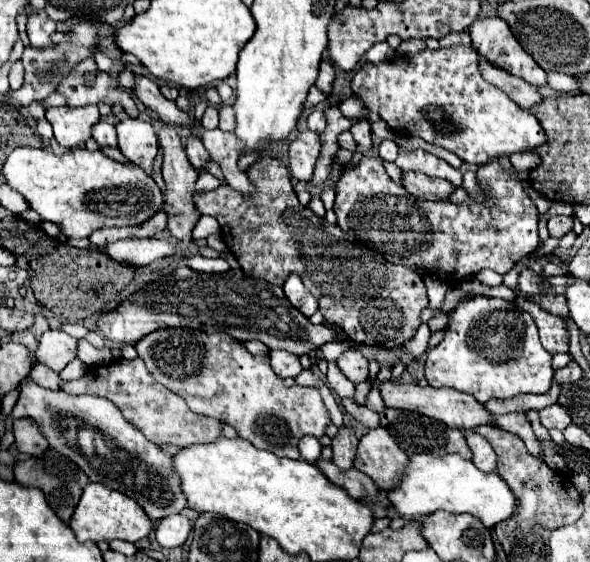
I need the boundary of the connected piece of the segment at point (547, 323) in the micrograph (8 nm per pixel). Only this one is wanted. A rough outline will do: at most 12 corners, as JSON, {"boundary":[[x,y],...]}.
{"boundary":[[522,295],[516,305],[528,311],[550,355],[568,353],[570,333],[562,317]]}

